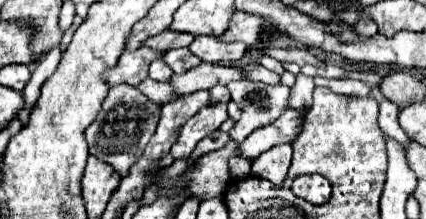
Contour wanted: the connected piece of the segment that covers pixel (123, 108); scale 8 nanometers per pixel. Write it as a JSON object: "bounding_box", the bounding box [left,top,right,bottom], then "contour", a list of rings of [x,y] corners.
{"bounding_box":[84,85,160,179],"contour":[[[130,85],[110,87],[106,99],[102,101],[100,113],[96,115],[96,121],[92,121],[92,125],[84,131],[88,151],[100,161],[112,165],[116,173],[120,173],[120,179],[124,179],[128,175],[128,169],[140,159],[140,153],[144,153],[144,147],[148,145],[150,137],[156,131],[158,119],[160,105],[148,101],[136,87]]]}

